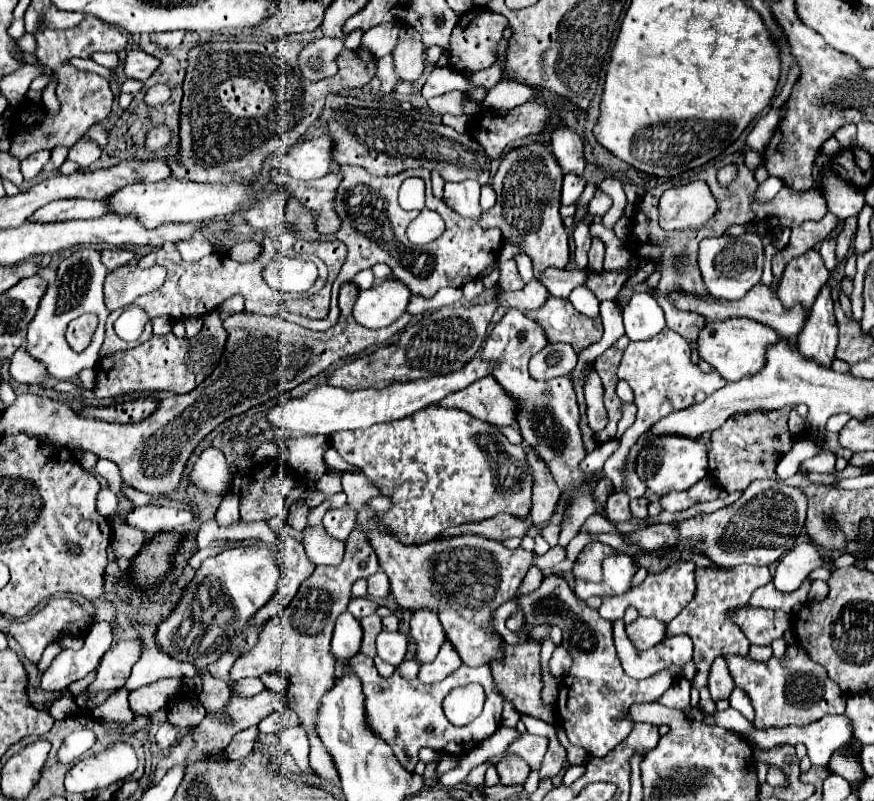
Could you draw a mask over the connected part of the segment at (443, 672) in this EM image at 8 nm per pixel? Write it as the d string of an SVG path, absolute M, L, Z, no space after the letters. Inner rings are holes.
M446 641L446 643L442 645L438 657L436 657L432 663L420 667L418 679L420 679L422 683L428 683L428 685L440 683L440 681L444 681L448 675L452 675L452 671L456 671L460 665L462 665L462 661L460 661L458 653L456 653L454 647Z

